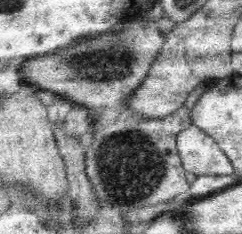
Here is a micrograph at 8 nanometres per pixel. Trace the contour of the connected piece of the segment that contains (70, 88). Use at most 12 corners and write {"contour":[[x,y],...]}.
{"contour":[[157,21],[29,57],[43,96],[124,108],[166,38]]}

